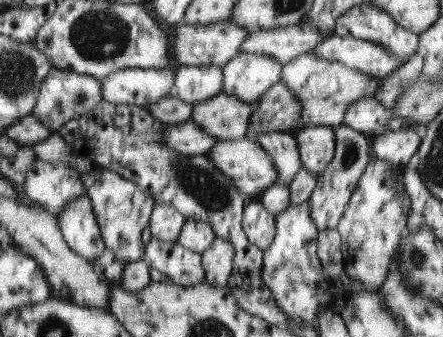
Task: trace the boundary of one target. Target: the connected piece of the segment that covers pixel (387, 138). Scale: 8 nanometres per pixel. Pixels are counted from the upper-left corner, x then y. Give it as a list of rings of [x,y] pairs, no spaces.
[[[415,129],[385,131],[372,137],[371,153],[376,159],[387,159],[393,166],[404,166],[419,150],[422,132]]]

